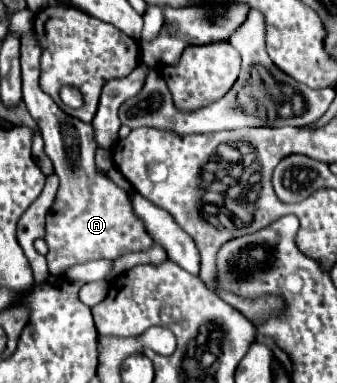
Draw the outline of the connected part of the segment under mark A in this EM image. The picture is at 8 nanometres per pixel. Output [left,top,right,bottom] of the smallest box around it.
[21,32,153,276]

